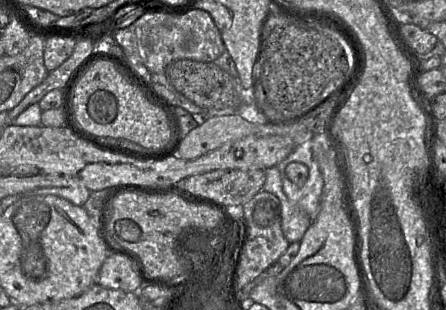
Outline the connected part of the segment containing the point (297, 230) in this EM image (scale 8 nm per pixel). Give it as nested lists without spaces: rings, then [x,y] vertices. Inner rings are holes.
[[[306,141],[297,145],[288,157],[278,166],[266,169],[266,181],[263,190],[274,194],[281,204],[282,230],[289,243],[300,242],[320,211],[324,181],[318,162],[312,152],[312,143]],[[291,162],[303,163],[308,168],[308,179],[302,186],[297,186],[285,174],[286,166]]]

